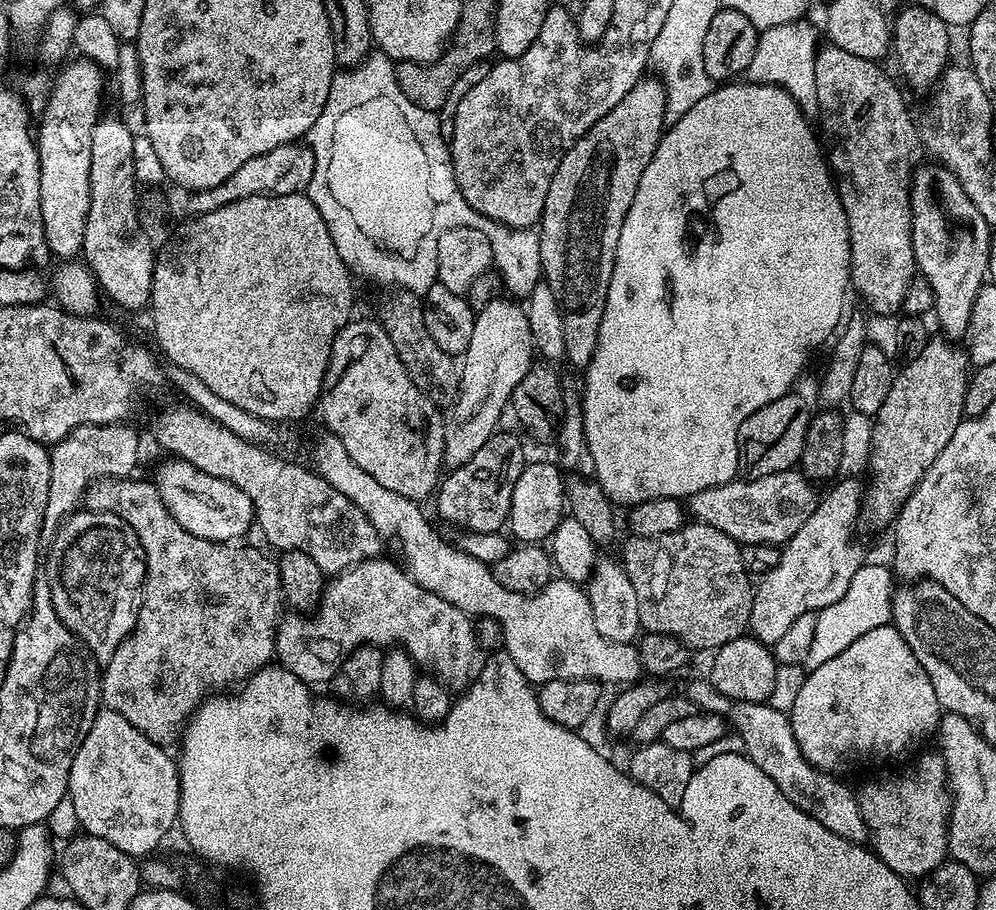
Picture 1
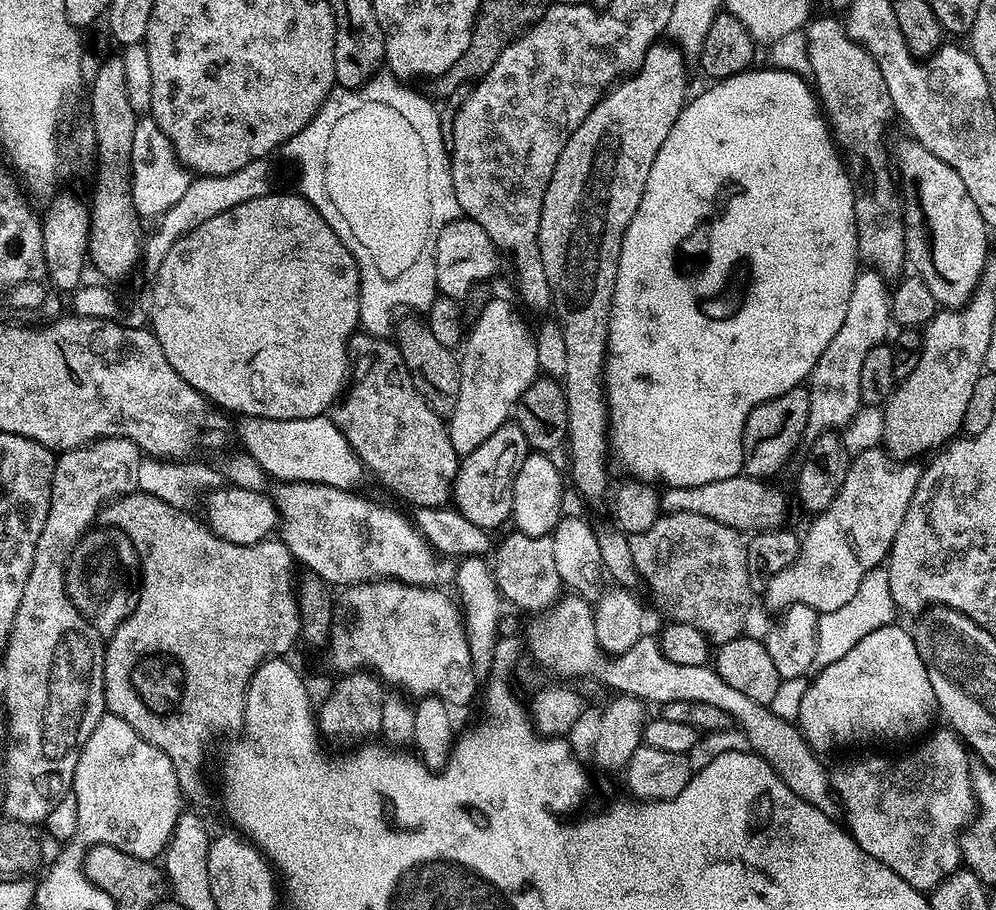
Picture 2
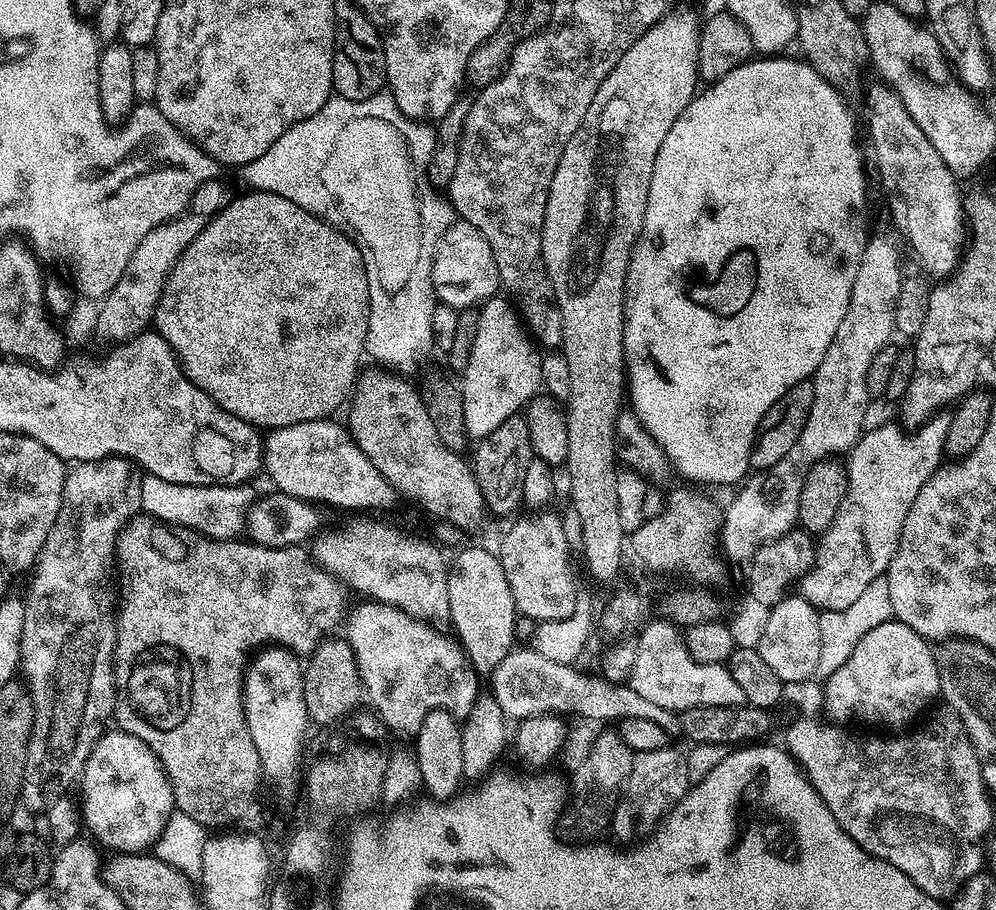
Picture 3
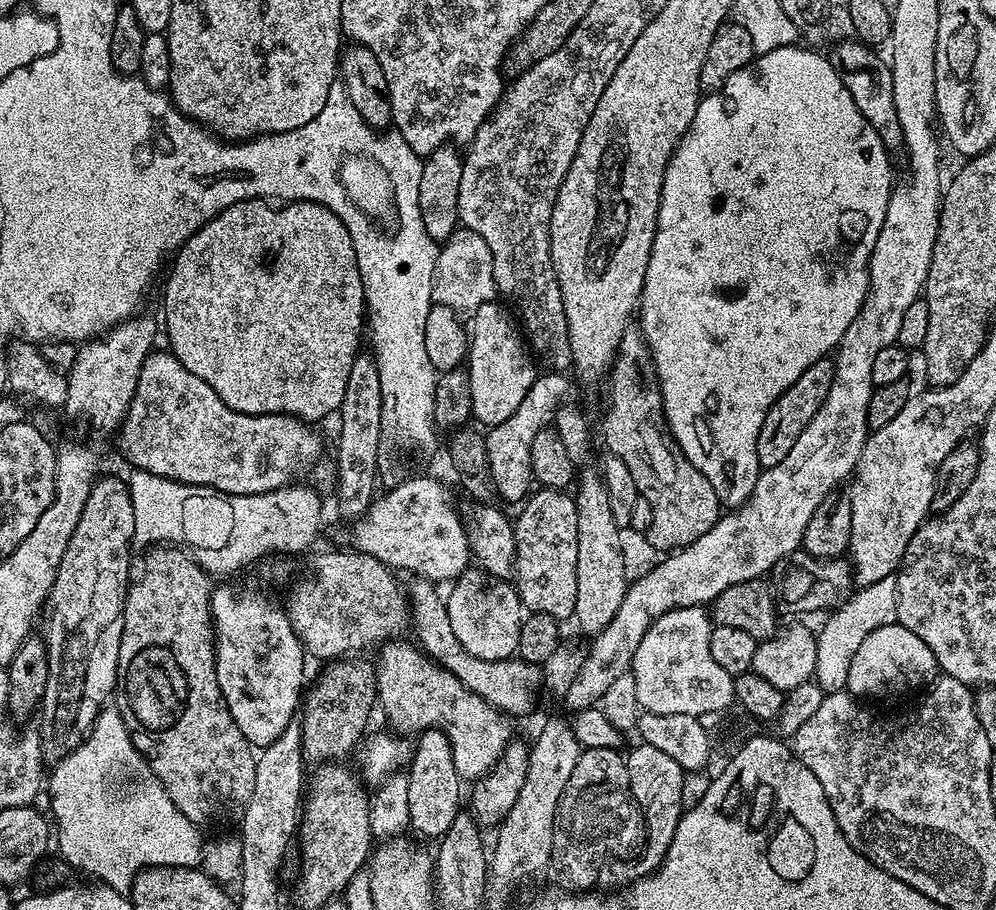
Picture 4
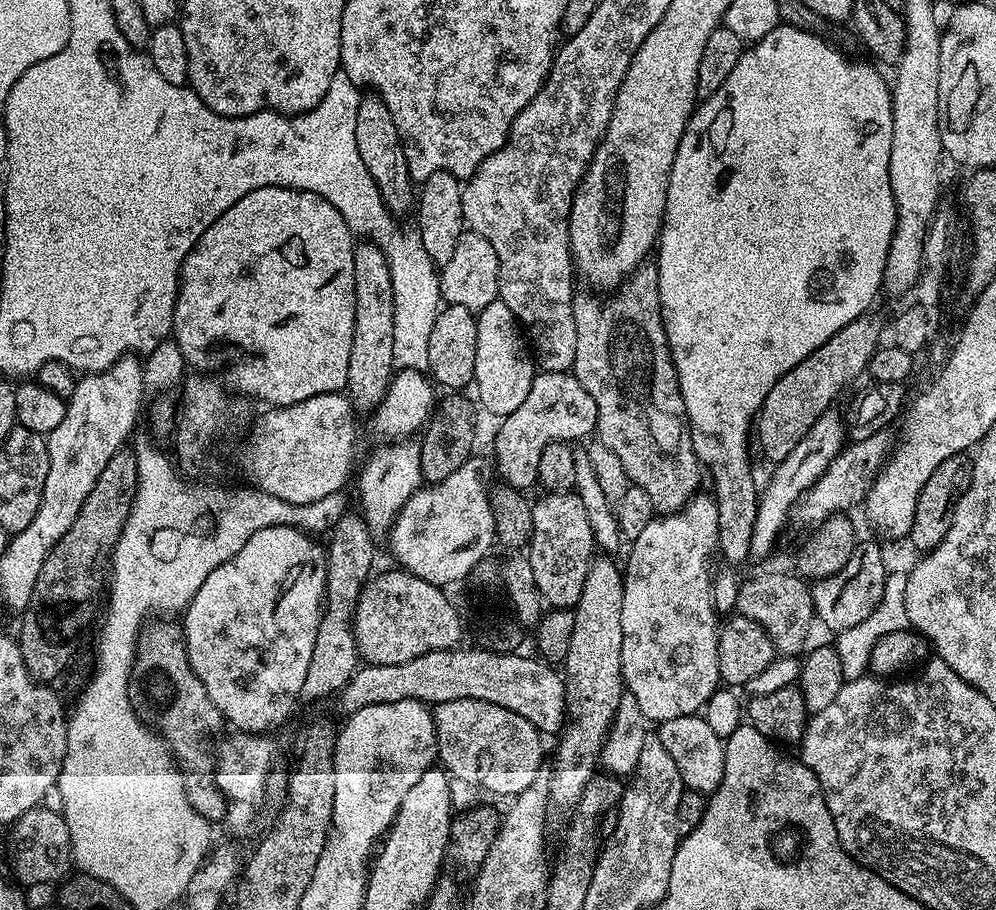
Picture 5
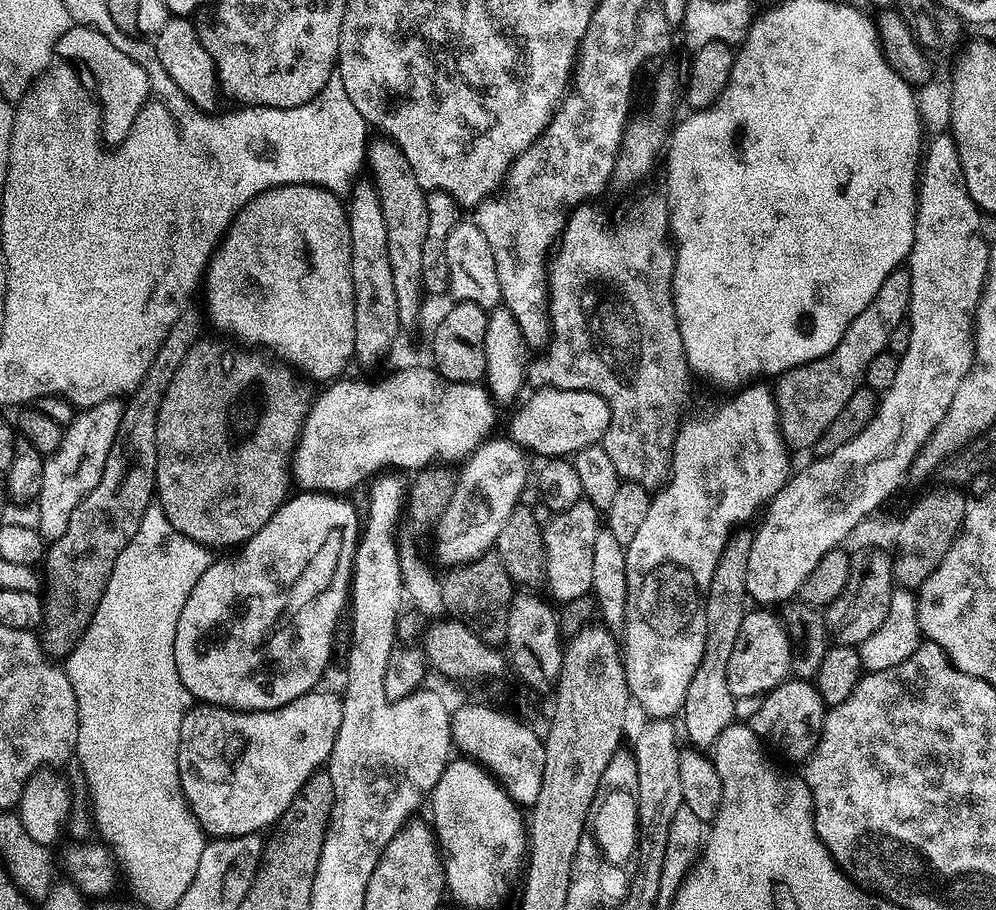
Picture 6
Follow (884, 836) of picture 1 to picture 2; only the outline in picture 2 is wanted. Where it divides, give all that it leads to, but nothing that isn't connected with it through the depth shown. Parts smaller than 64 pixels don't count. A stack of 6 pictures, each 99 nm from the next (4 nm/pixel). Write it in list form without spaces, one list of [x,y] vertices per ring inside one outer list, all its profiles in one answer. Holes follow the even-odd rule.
[[[938,728],[929,731],[919,741],[921,744],[905,756],[868,756],[865,760],[840,764],[830,772],[831,791],[839,807],[840,804],[844,807],[843,823],[858,846],[862,846],[866,854],[878,858],[878,862],[890,866],[894,874],[906,878],[910,886],[925,894],[931,893],[933,888],[961,867],[960,835],[972,823],[978,811],[972,789],[974,768],[968,765],[969,749],[951,728]]]

